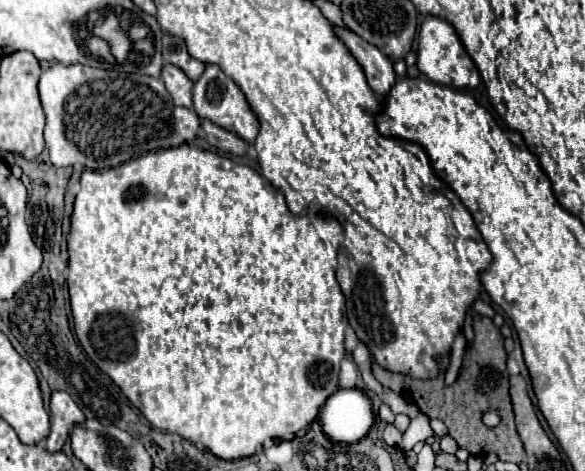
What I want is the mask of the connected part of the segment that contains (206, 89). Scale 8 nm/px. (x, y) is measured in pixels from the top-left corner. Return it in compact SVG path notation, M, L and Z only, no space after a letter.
M209 64L205 68L203 76L195 82L195 86L193 86L193 106L195 106L195 112L199 114L199 118L211 120L213 124L217 124L217 126L221 126L229 132L239 134L243 140L247 140L251 144L255 142L255 138L259 134L259 120L253 114L249 102L245 100L245 94L241 92L241 88L229 76L225 76L219 66Z

